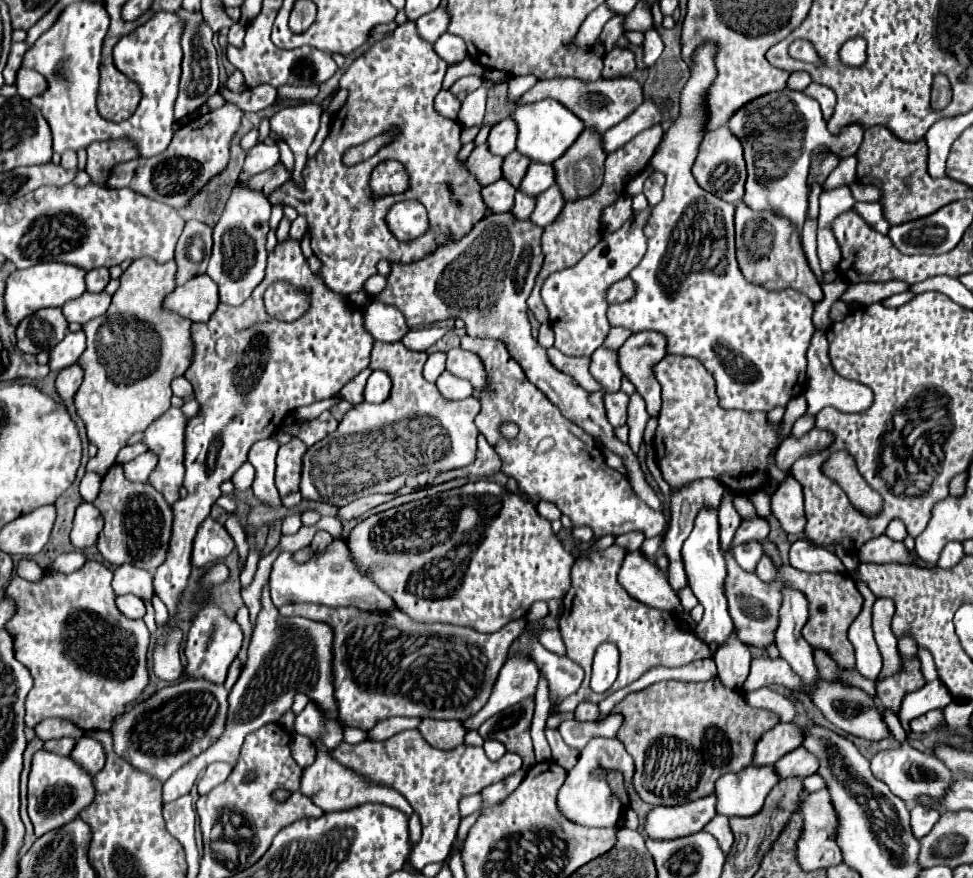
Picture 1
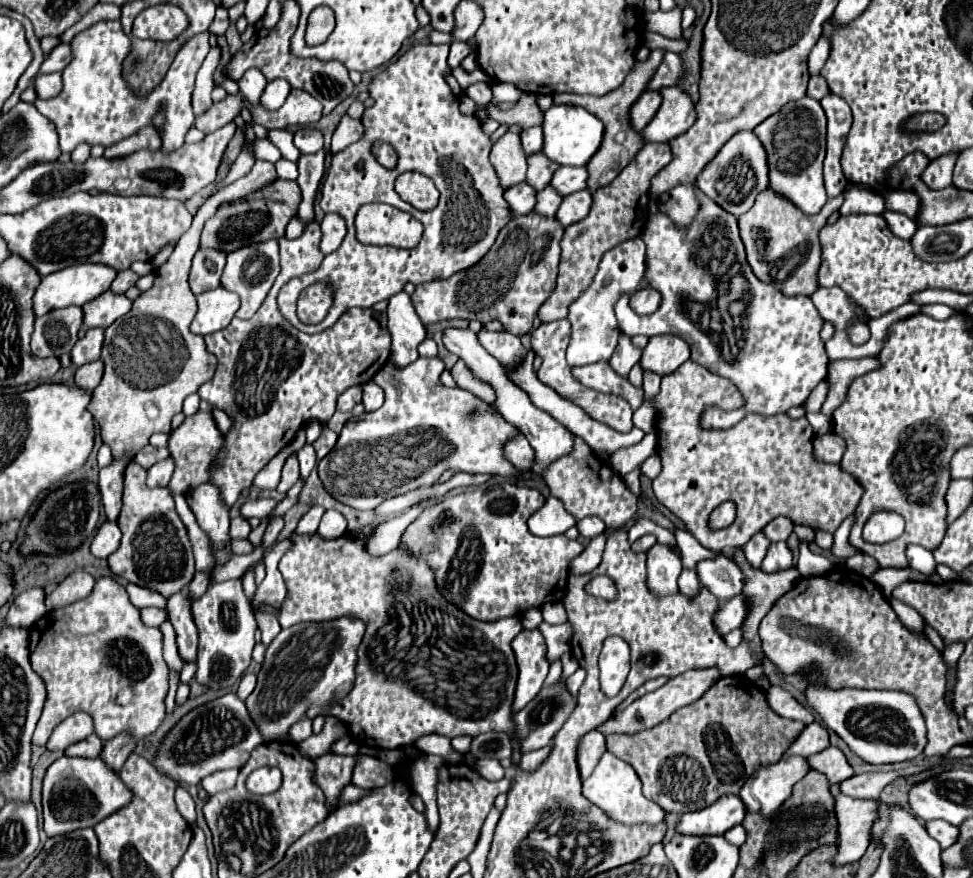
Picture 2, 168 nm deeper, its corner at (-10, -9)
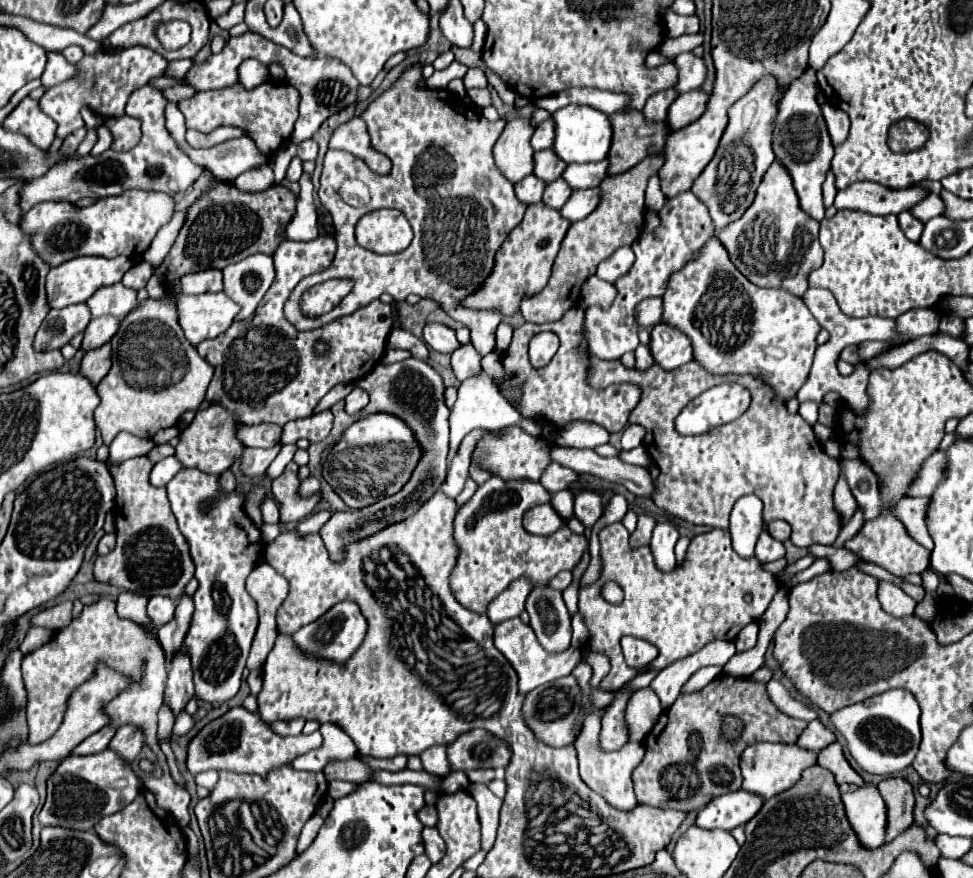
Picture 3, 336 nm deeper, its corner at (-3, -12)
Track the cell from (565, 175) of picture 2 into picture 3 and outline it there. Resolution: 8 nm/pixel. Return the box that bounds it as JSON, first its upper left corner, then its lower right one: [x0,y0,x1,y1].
[563,160,609,190]

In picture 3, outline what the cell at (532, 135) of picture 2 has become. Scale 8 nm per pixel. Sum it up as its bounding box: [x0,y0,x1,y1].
[531,120,555,150]

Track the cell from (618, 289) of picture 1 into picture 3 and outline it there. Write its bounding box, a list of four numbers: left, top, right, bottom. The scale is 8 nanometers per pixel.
[637,298,663,326]

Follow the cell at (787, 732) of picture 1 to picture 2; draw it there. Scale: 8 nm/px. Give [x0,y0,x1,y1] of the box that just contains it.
[786,723,828,757]

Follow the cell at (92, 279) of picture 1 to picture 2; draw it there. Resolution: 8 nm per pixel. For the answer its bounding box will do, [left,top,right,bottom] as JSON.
[110,269,138,293]

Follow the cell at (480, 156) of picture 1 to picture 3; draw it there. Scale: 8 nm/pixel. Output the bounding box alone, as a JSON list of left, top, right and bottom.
[495,118,535,184]

